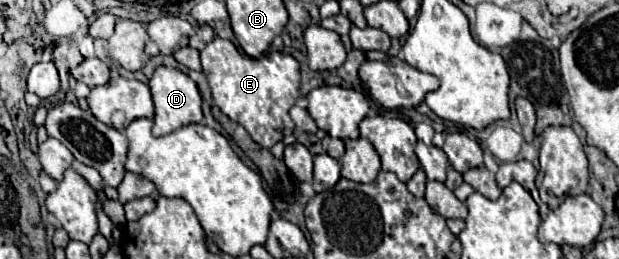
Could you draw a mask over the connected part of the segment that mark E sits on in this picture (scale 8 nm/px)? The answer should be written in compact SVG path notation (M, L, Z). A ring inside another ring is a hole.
M214 38L200 52L202 70L212 88L214 104L236 124L244 126L254 142L262 148L272 148L286 134L294 132L294 122L288 110L300 96L300 64L282 52L268 52L260 58L250 58L224 38Z

